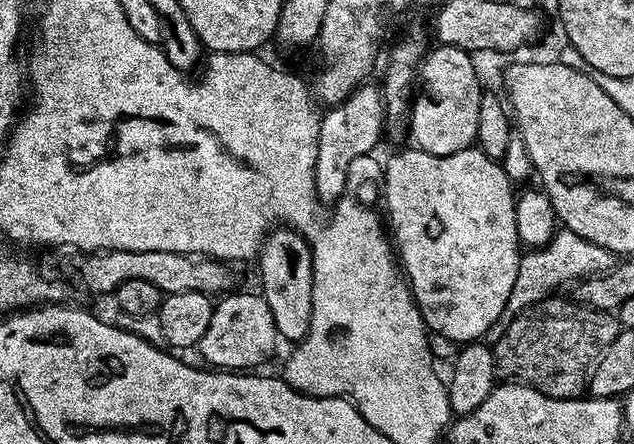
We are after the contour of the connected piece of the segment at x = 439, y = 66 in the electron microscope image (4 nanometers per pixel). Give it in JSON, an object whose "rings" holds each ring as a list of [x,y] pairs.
{"rings":[[[437,46],[426,55],[419,65],[419,88],[421,93],[413,104],[413,140],[412,143],[423,152],[436,156],[450,156],[464,148],[474,147],[479,126],[479,102],[483,95],[481,80],[477,77],[477,68],[473,65],[474,57],[462,48]]]}

